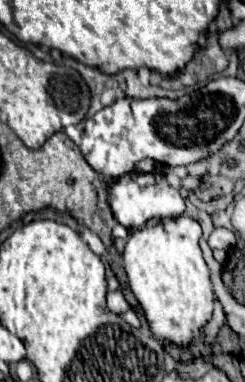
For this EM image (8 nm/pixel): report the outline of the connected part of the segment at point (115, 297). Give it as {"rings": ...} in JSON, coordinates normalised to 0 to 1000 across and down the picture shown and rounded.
{"rings":[[[469,759],[469,764],[437,764],[437,806],[469,822],[502,822],[510,812],[527,812],[527,796],[518,785],[502,780],[494,759]]]}

